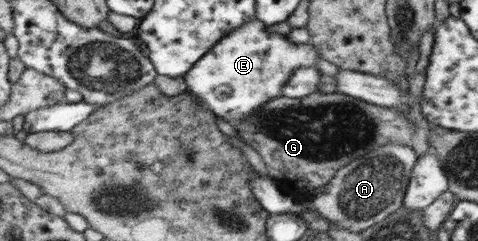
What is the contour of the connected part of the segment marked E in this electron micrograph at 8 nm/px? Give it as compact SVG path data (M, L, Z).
M256 18L250 22L245 22L242 26L229 32L224 38L220 38L206 54L185 72L186 76L183 76L187 84L187 90L202 99L203 103L215 115L218 115L230 124L232 121L235 123L244 121L254 111L259 111L270 99L278 98L282 95L282 88L288 83L289 76L298 67L312 67L314 62L322 59L321 54L318 54L318 50L313 48L312 44L290 43L286 39L286 35L271 33L267 30L267 27L269 25Z

